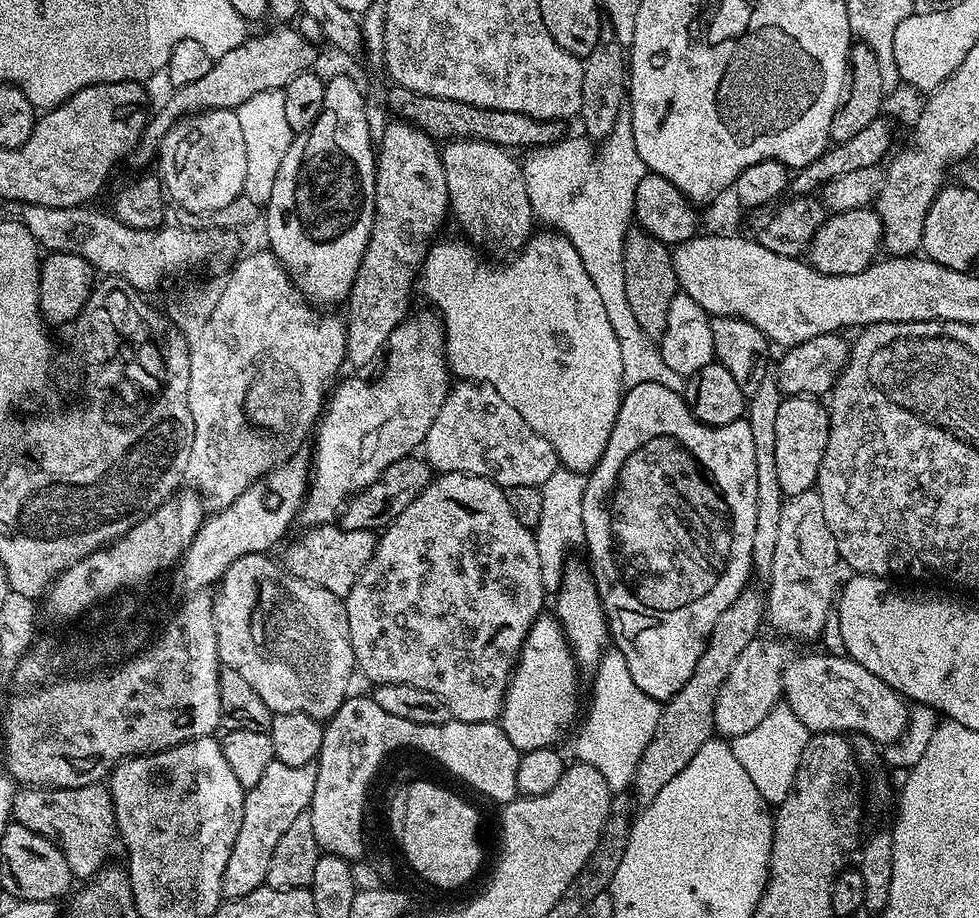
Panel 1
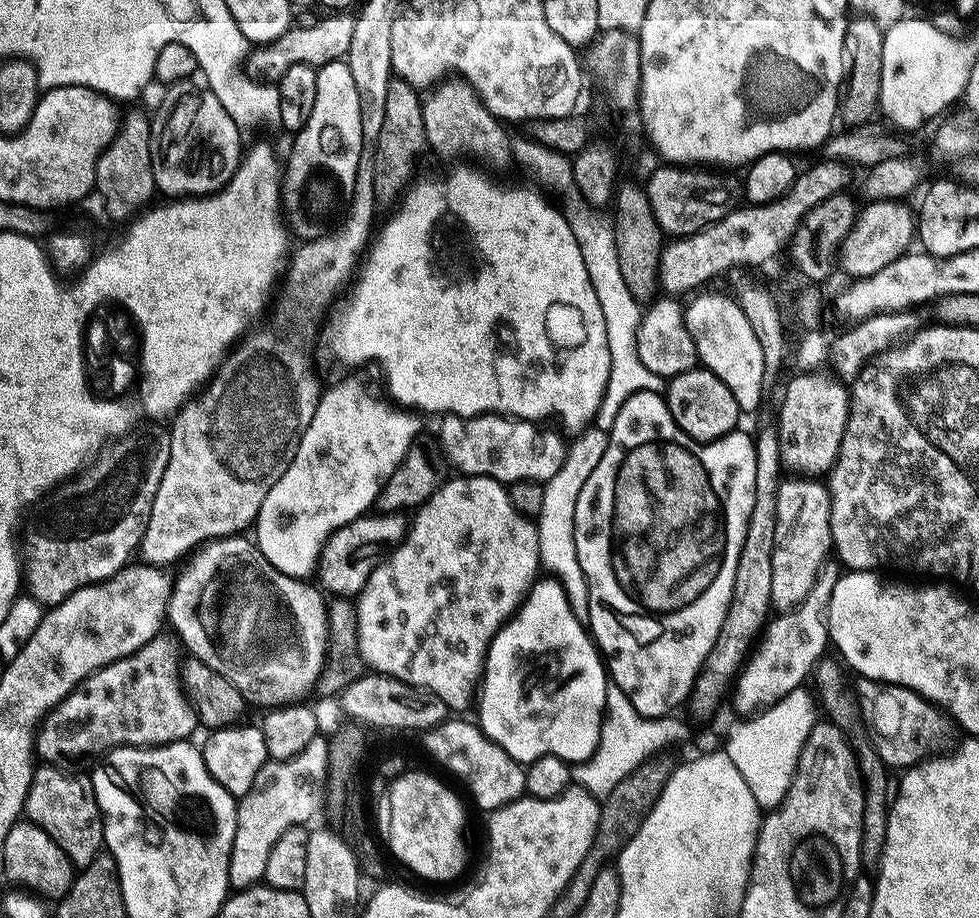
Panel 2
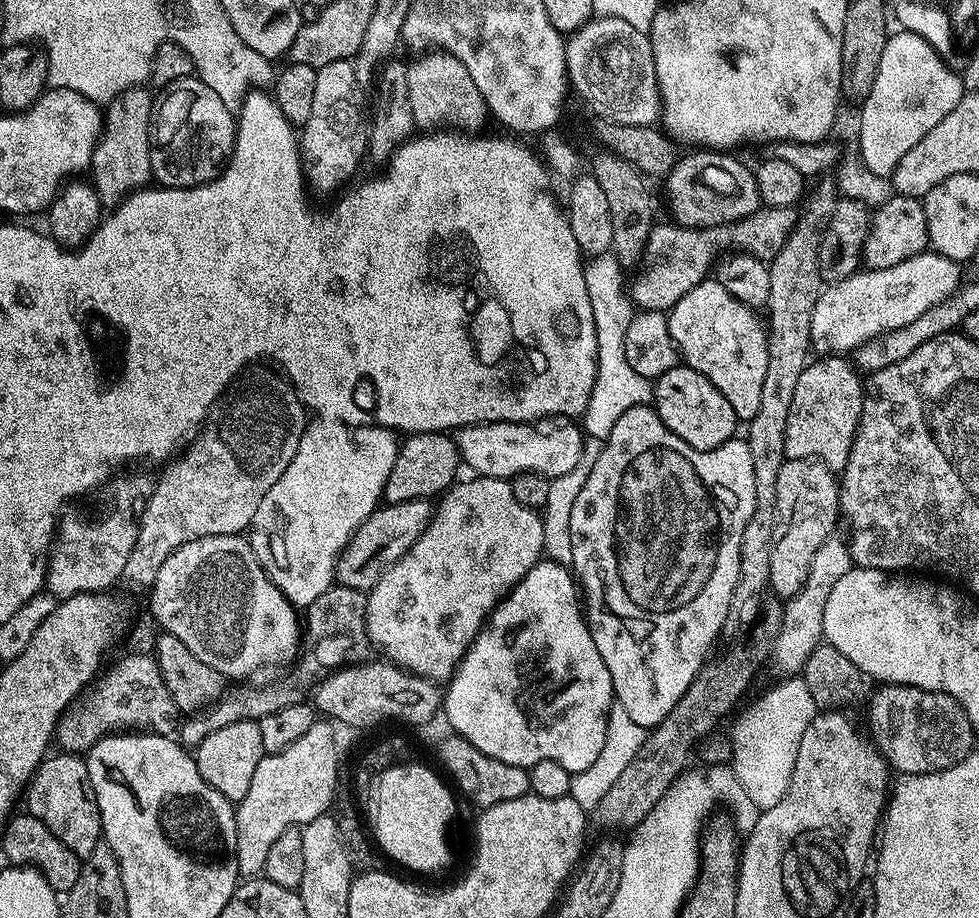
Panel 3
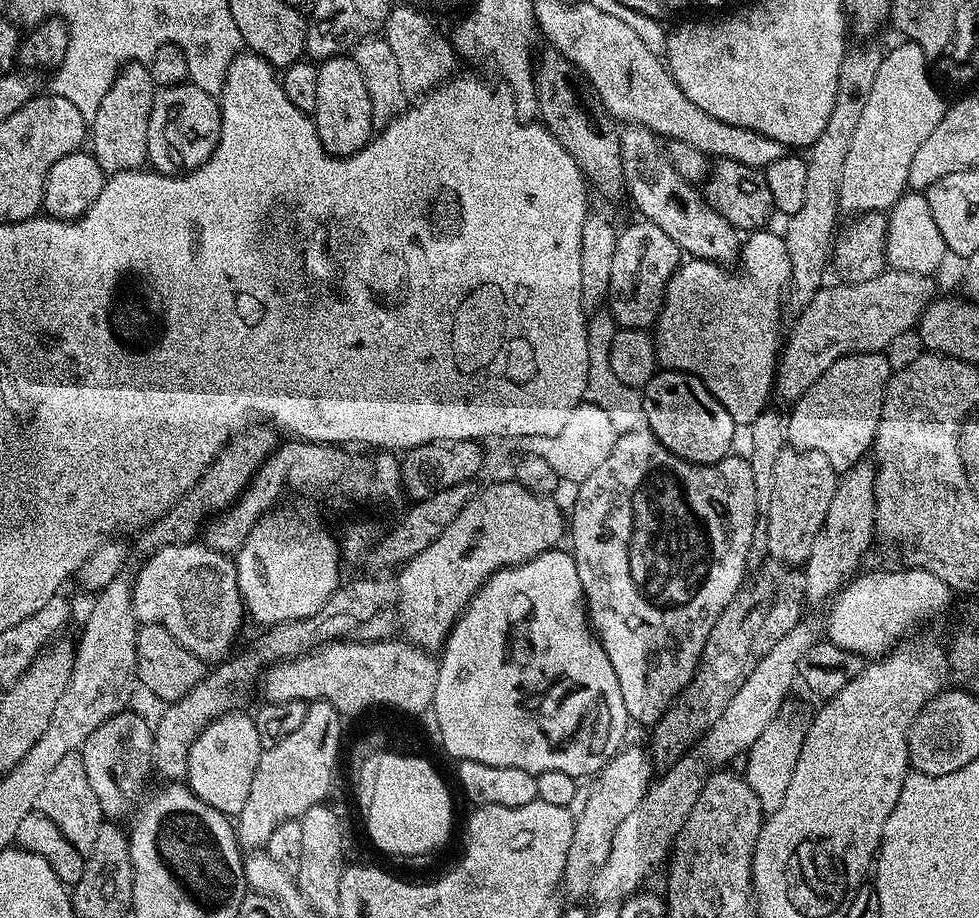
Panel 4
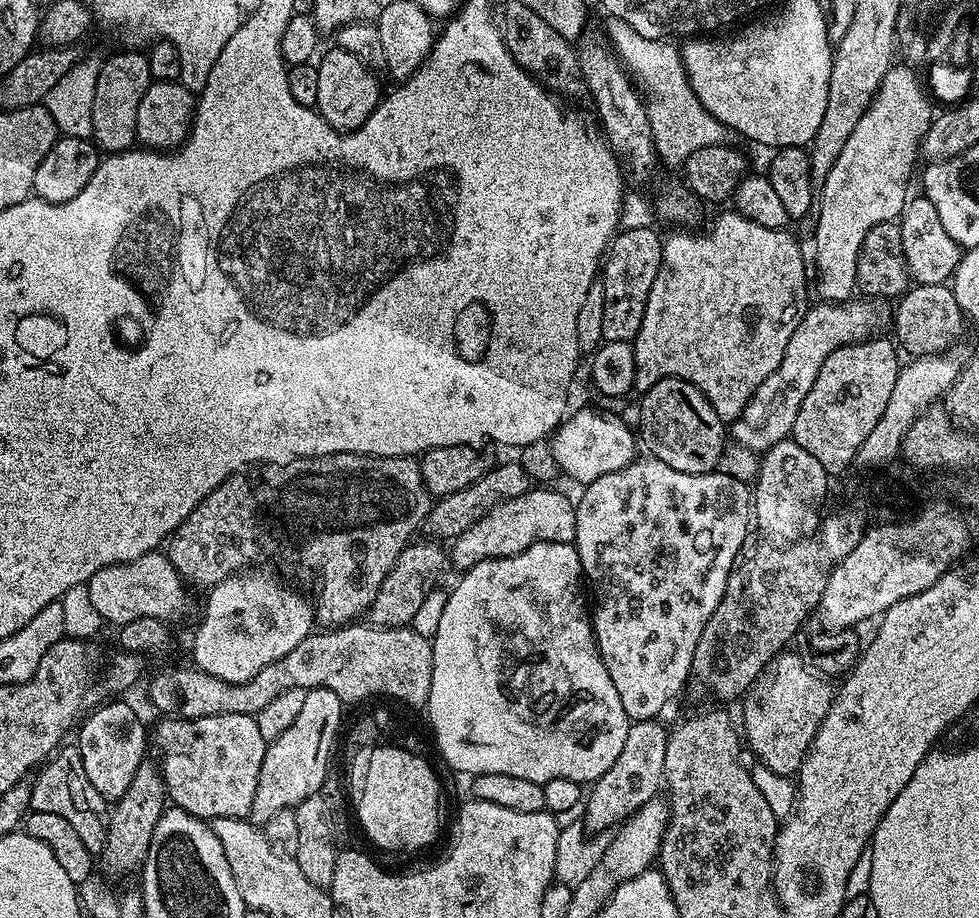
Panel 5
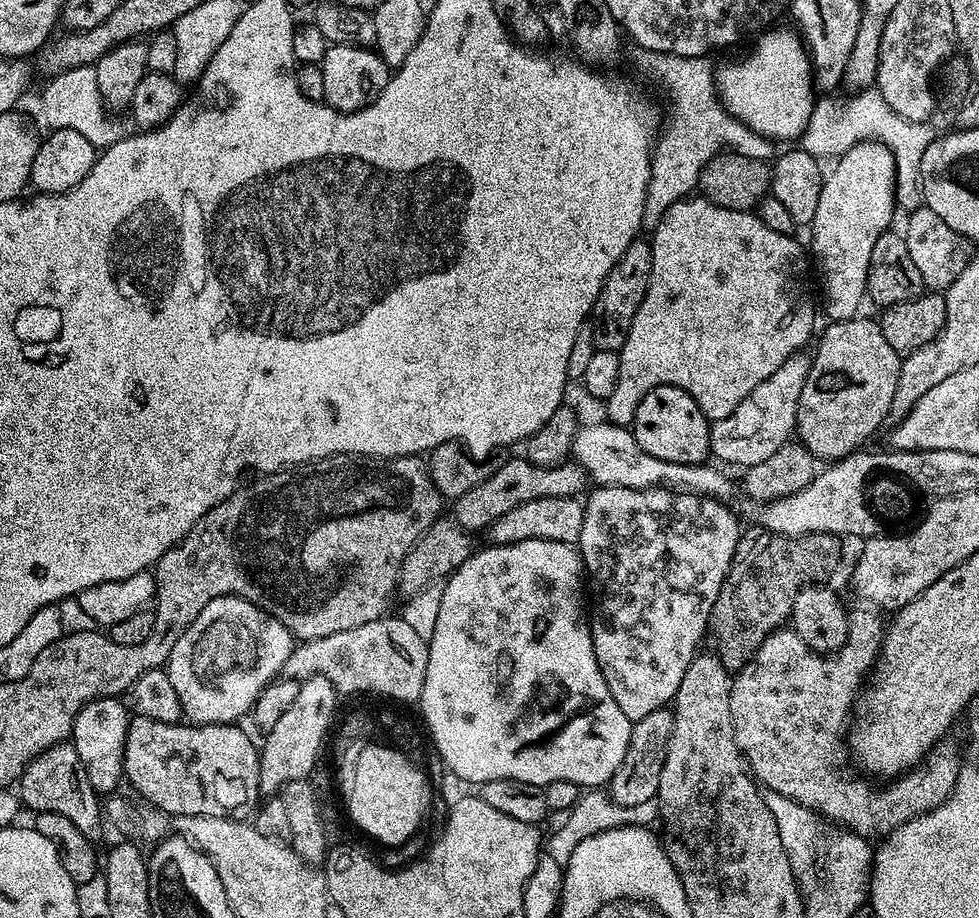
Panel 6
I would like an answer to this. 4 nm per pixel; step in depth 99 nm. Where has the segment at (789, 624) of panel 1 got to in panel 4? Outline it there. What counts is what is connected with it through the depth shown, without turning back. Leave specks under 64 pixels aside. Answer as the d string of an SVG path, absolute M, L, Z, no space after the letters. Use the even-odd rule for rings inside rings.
M788 446L785 447L782 454L778 454L778 462L774 462L774 486L770 494L770 510L766 513L768 518L768 554L771 559L778 560L780 563L789 566L803 565L804 559L810 554L810 546L814 546L814 538L818 538L818 530L822 530L822 522L826 522L826 510L830 510L830 498L834 498L837 483L838 474L830 466L829 460L827 460L824 455L818 454L814 450L799 452L797 448Z

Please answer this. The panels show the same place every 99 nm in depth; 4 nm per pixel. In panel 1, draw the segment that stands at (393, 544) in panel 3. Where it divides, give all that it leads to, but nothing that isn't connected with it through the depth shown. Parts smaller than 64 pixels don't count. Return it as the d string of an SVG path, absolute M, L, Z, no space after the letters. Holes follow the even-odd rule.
M336 522L318 524L304 531L284 552L286 571L314 586L330 590L330 594L346 598L374 554L377 533L346 530Z

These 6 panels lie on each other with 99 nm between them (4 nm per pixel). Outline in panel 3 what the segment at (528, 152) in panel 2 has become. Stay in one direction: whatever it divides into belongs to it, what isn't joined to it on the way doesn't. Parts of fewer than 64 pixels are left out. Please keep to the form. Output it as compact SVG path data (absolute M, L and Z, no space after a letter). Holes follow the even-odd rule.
M605 254L595 257L585 265L584 277L586 294L590 298L590 310L594 310L598 358L590 402L582 417L582 428L589 437L605 441L610 430L614 430L614 422L618 422L618 418L622 418L626 410L639 404L652 404L654 384L642 374L638 374L634 366L630 366L630 362L626 362L626 330L630 327L634 315L634 305L626 291L625 269L620 267L615 256Z

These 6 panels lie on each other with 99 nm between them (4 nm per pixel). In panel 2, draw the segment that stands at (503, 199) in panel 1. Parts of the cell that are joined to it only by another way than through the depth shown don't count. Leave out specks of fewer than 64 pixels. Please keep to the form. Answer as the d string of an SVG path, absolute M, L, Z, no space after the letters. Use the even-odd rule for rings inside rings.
M456 80L441 83L423 97L422 103L428 148L442 159L460 160L465 156L492 168L504 168L513 163L512 140L504 129L507 127L481 102L480 95L470 85Z

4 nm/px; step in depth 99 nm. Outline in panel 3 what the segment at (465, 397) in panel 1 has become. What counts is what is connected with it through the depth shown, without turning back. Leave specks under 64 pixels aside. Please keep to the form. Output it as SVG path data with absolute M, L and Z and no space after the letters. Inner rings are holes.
M564 422L561 428L552 428L549 432L540 433L536 429L535 423L526 424L471 424L465 428L459 429L455 433L454 439L456 449L460 452L461 461L465 465L468 464L471 470L477 476L489 476L490 478L498 478L499 480L508 480L516 476L520 472L541 472L546 477L553 478L556 476L568 474L570 470L574 470L582 458L583 444L585 433L579 427L576 428L575 423Z

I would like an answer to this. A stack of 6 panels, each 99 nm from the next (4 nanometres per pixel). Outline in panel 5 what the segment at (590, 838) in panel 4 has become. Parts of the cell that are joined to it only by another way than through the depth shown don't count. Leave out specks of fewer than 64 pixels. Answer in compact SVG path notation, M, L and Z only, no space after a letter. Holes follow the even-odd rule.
M655 719L638 720L629 727L626 742L610 770L587 789L582 823L585 829L604 832L624 824L644 803L661 791L668 732ZM660 788L660 791L658 791Z

